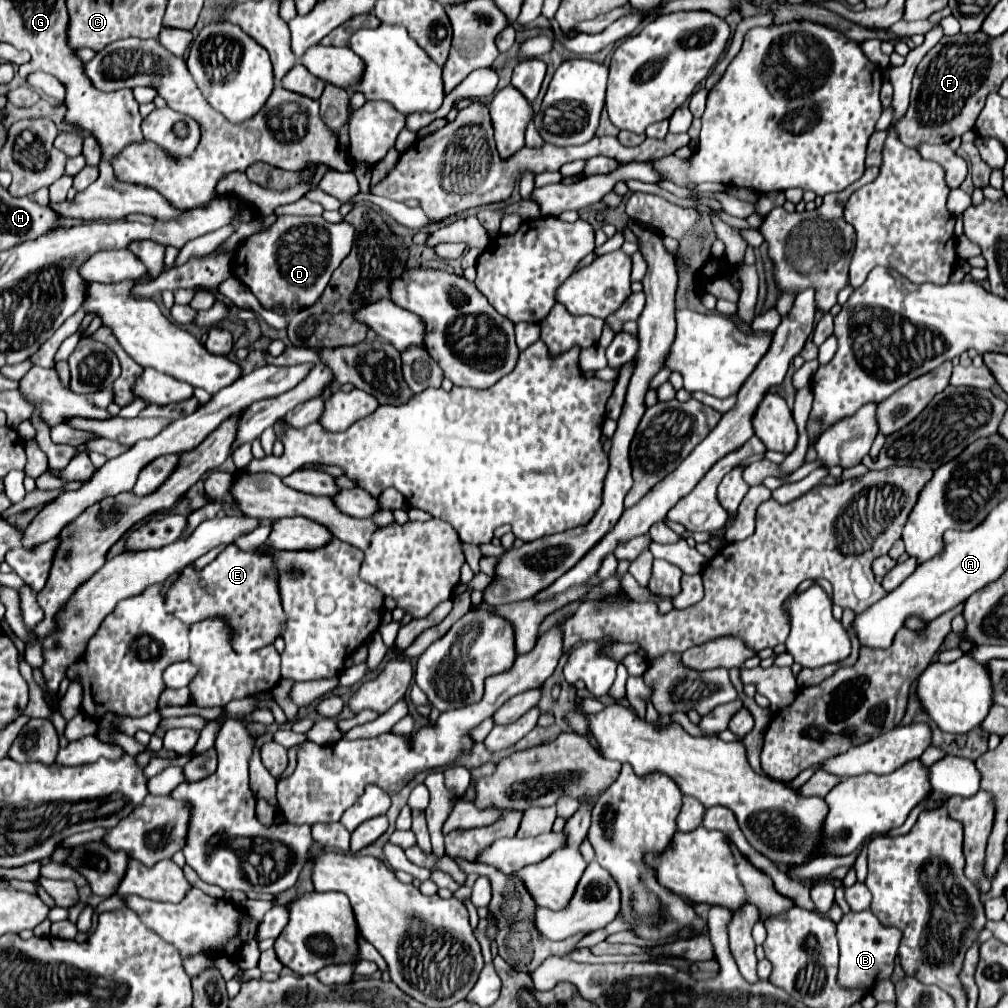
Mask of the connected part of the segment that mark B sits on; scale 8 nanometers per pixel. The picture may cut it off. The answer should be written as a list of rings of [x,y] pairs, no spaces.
[[[870,910],[850,912],[838,922],[838,942],[840,942],[840,970],[838,984],[848,990],[872,992],[878,982],[890,980],[894,972],[894,960],[898,956],[902,932],[894,926],[884,926]]]

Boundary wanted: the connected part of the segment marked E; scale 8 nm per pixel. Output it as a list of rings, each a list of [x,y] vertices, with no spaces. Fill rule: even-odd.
[[[232,544],[202,570],[196,570],[194,564],[186,566],[182,574],[164,588],[164,600],[166,612],[182,622],[198,622],[214,614],[224,614],[234,630],[234,648],[240,652],[252,652],[280,636],[282,606],[274,582],[274,566],[270,566],[266,558],[254,558],[254,554],[242,552]]]

